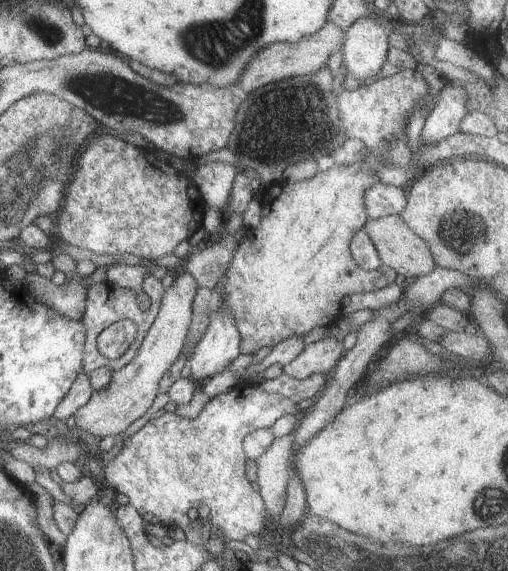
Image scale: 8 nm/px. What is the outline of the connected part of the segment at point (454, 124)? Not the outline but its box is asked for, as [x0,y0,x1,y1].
[422,82,469,146]

